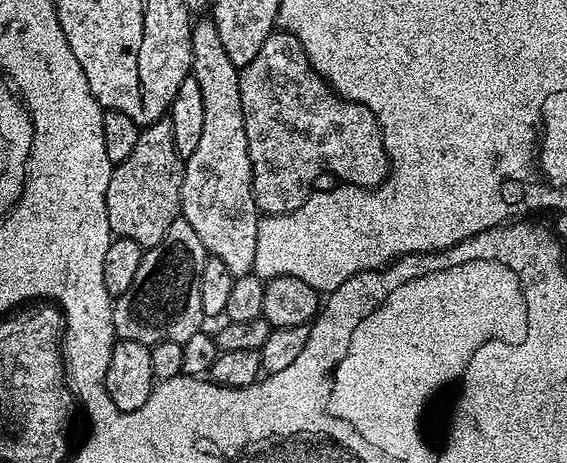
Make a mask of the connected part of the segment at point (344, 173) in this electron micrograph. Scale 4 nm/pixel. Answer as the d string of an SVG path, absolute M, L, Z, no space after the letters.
M274 30L266 38L266 42L262 42L262 50L258 50L258 54L254 54L254 62L247 64L240 74L240 89L242 90L242 118L246 122L246 146L250 150L250 166L252 167L252 189L254 190L254 202L257 209L265 216L281 216L287 212L298 210L298 206L302 206L302 202L306 202L306 198L311 196L312 183L314 178L323 172L329 172L336 176L337 181L353 184L355 188L377 188L380 183L388 176L390 171L388 167L388 155L384 149L383 136L380 133L380 127L375 120L374 114L370 109L362 104L356 104L354 101L345 100L339 95L312 68L311 62L307 60L306 51L302 48L301 42L292 33L281 30Z

